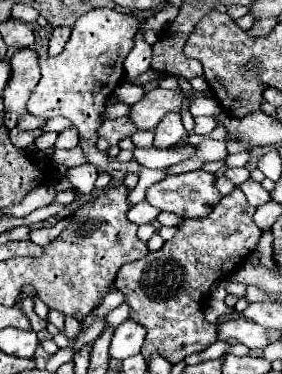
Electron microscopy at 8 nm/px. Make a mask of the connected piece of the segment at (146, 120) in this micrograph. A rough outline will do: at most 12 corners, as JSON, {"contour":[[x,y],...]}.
{"contour":[[155,88],[129,118],[141,130],[155,130],[169,112],[181,112],[181,90]]}

